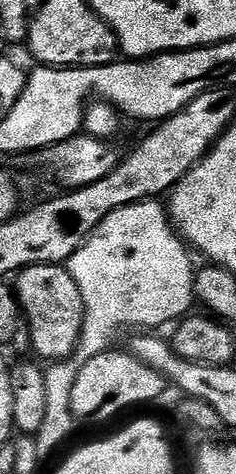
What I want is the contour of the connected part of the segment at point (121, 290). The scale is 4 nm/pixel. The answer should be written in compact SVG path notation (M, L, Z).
M155 200L136 202L133 206L117 208L95 229L94 234L83 243L83 247L65 264L77 288L81 292L83 301L83 331L79 342L69 358L62 362L52 362L44 369L45 376L45 424L41 424L39 433L34 435L35 443L40 451L55 450L71 434L71 429L77 426L71 412L71 397L73 384L79 375L79 369L93 356L104 354L106 350L116 345L115 337L123 329L130 332L155 332L166 322L174 323L192 313L191 306L195 300L195 272L191 266L191 254L186 242L173 229L173 223L168 211L159 207Z

